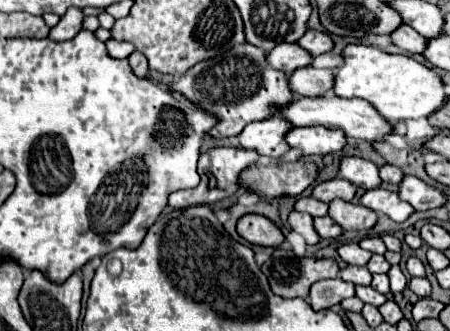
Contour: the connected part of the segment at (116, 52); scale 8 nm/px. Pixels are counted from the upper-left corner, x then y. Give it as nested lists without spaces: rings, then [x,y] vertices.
[[[109,39],[109,41],[107,41],[107,49],[109,49],[109,55],[111,55],[111,57],[123,59],[123,57],[129,57],[129,53],[131,53],[135,47],[133,47],[131,43],[125,43],[125,41]]]

